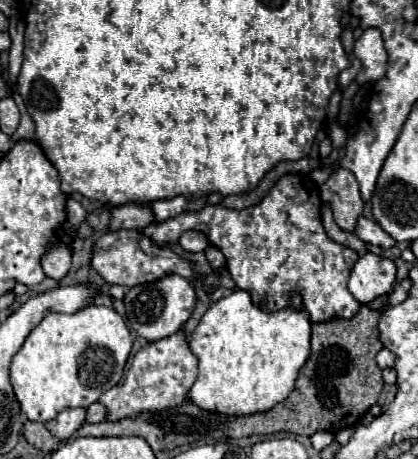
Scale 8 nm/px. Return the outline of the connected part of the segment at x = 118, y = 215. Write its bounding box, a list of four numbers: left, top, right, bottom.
[109,203,153,231]

